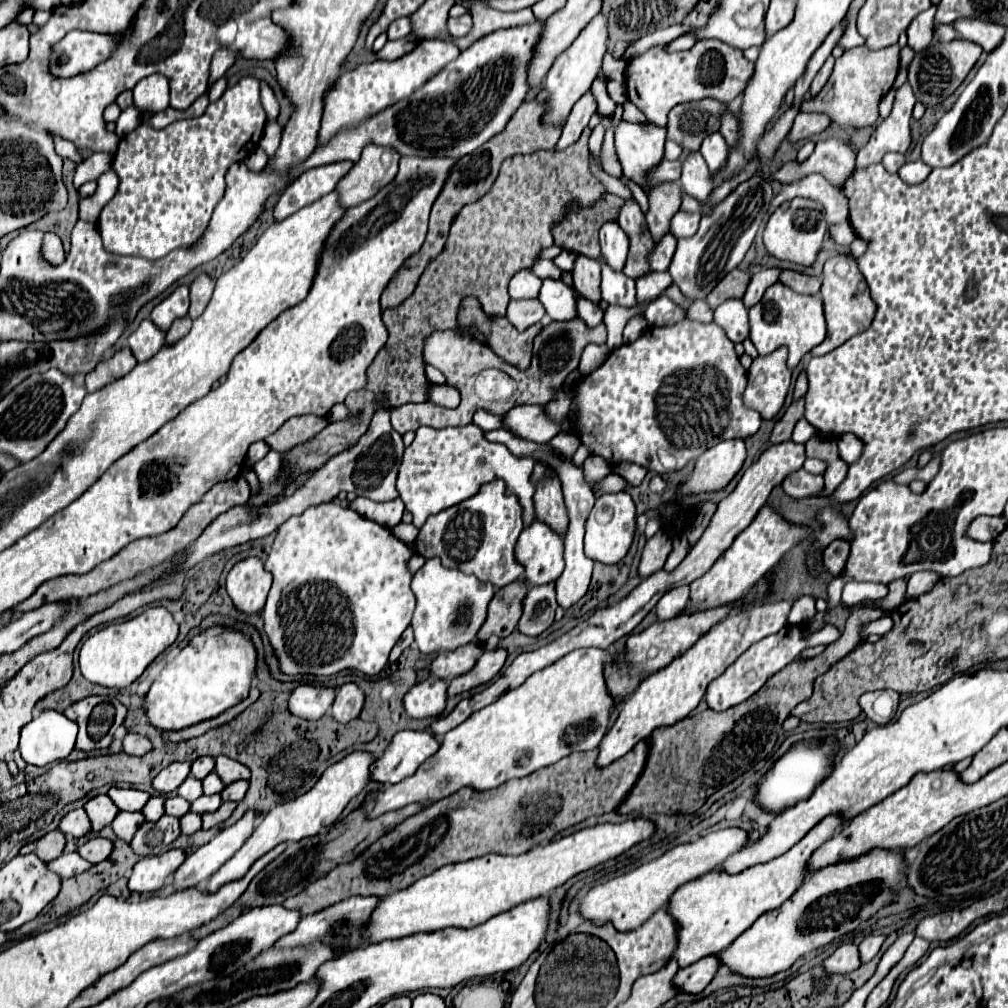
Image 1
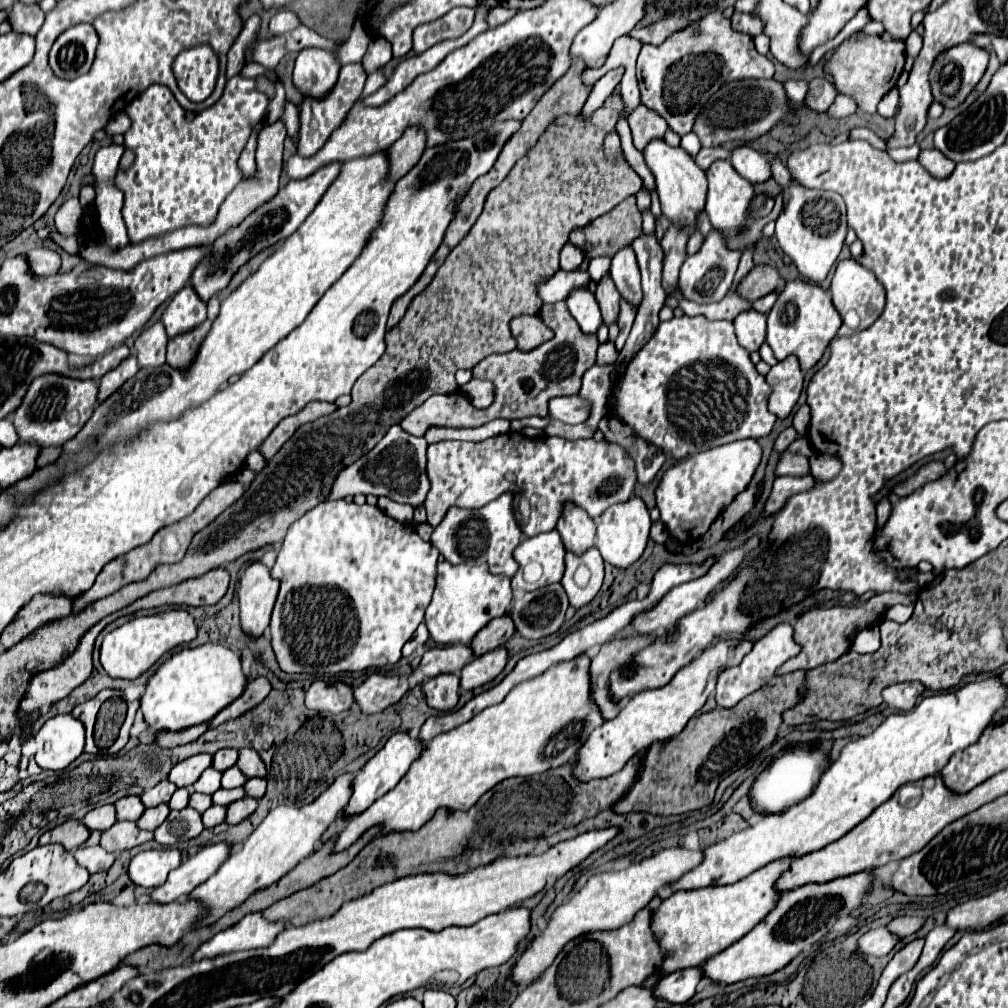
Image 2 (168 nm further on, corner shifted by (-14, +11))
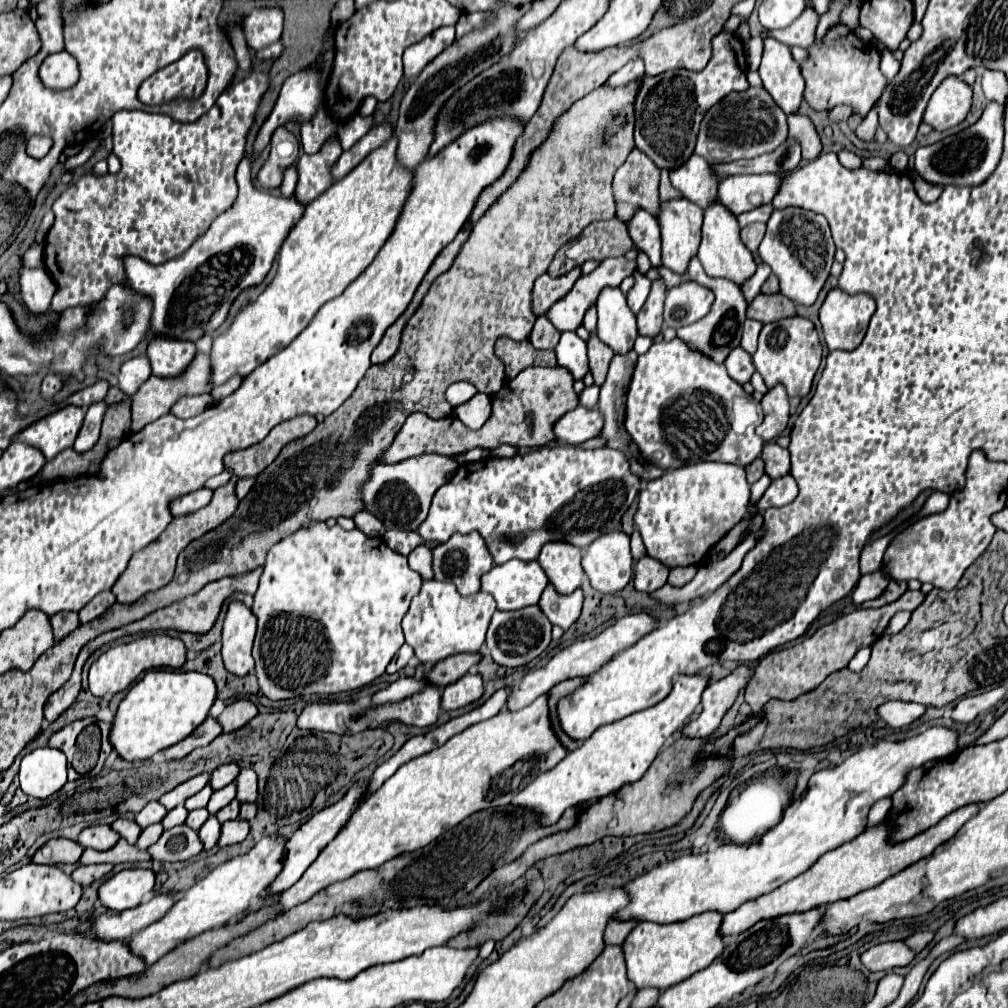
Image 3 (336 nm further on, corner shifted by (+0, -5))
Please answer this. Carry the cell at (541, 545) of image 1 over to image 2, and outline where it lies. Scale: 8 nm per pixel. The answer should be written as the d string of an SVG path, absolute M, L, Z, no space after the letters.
M557 530L525 538L513 550L513 558L519 564L519 570L511 578L513 590L533 592L563 578L565 548Z

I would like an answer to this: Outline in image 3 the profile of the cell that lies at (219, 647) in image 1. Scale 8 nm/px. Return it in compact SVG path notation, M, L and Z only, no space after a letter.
M149 670L119 704L111 728L111 744L125 760L147 760L185 740L203 720L217 698L215 680L201 672Z

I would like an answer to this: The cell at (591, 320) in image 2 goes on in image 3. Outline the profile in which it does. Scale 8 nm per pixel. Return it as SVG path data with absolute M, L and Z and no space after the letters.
M561 332L561 342L555 348L557 364L567 368L575 380L587 374L587 344L575 332Z

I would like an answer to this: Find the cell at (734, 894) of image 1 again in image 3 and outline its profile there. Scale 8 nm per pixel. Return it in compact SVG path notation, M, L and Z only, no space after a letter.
M703 912L701 916L693 916L689 920L683 920L681 924L651 924L651 922L639 922L629 936L625 938L625 960L627 960L627 976L637 988L657 988L665 990L671 988L683 980L687 980L691 974L703 970L709 966L721 950L725 950L725 936L721 936L721 912Z

